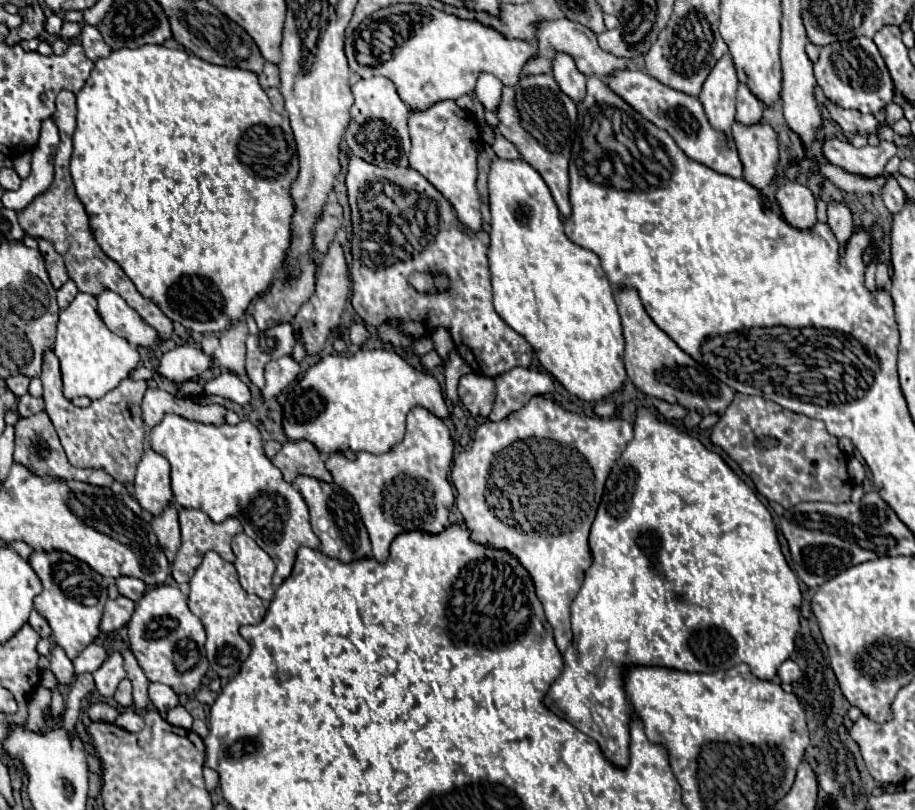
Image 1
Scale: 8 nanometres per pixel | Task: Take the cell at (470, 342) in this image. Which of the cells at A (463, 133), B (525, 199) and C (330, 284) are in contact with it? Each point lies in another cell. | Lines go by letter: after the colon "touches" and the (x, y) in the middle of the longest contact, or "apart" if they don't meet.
A: touches (446, 198)
B: touches (492, 299)
C: touches (350, 282)

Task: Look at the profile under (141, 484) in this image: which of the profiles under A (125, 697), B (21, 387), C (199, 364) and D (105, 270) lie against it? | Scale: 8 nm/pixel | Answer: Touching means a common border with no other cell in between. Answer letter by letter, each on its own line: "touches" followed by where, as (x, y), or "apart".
A: apart
B: apart
C: apart
D: apart

